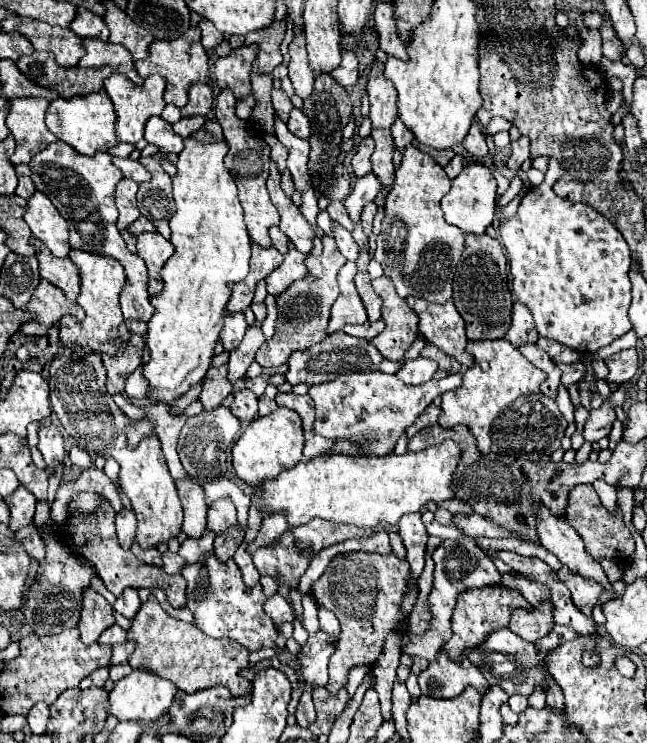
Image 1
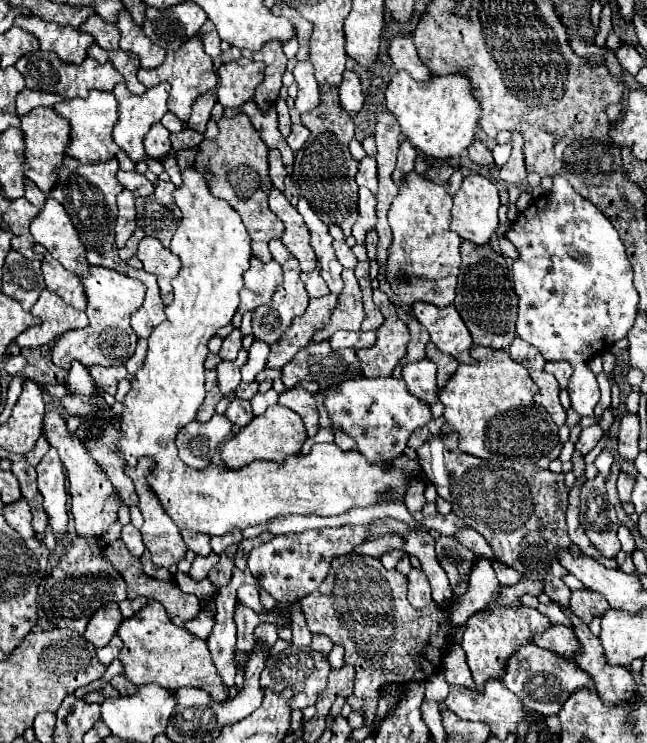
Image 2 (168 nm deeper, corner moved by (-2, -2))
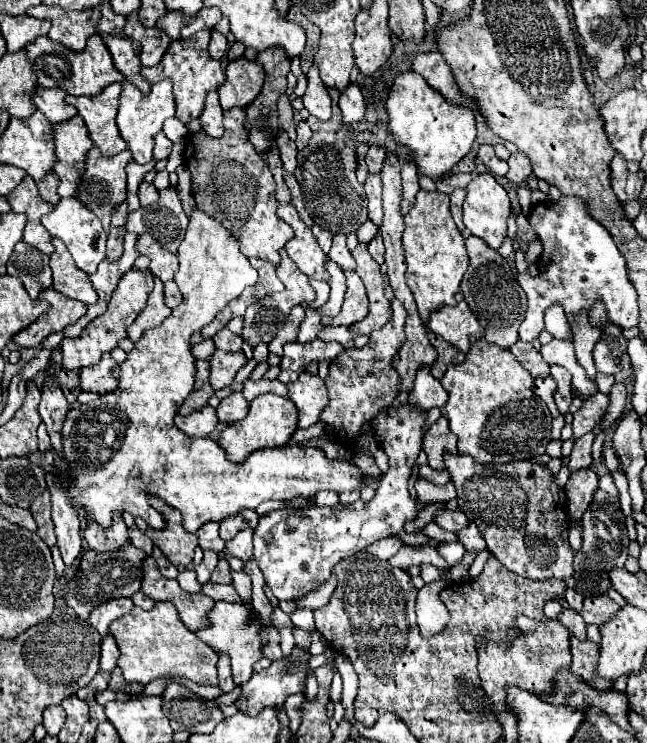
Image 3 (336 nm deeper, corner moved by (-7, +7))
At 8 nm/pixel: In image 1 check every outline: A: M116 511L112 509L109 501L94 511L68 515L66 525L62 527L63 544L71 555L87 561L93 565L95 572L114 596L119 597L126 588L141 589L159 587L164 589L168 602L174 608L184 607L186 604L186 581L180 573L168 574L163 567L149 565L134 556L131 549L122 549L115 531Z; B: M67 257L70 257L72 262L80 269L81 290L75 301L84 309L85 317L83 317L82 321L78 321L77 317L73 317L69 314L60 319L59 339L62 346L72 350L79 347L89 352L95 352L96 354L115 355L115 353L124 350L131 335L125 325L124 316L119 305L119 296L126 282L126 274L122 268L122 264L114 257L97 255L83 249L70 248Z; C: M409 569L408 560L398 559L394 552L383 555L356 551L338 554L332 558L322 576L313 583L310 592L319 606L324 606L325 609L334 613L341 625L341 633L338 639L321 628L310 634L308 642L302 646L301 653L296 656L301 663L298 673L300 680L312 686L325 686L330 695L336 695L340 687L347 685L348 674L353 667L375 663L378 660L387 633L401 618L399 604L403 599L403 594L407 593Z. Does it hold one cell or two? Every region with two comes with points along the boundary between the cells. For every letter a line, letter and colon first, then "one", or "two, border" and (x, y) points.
A: one
B: one
C: two, border (338, 639), (335, 649), (328, 659), (328, 679), (325, 686)

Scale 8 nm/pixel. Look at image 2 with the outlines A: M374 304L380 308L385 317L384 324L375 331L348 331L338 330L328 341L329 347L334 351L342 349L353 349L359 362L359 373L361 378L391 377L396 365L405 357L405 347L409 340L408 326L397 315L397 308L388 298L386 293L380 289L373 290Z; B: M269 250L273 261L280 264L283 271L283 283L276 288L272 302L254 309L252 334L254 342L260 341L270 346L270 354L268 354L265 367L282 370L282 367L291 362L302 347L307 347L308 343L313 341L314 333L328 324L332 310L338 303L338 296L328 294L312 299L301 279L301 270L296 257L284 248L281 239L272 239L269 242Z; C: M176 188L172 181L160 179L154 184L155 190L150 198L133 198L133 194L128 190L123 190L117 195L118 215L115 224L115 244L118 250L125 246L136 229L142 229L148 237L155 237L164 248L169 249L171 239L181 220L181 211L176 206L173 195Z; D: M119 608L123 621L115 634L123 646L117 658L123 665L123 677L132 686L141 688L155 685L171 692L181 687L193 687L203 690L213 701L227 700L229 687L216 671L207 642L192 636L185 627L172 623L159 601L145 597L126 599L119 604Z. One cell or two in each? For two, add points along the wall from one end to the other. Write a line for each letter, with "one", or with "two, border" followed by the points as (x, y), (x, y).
A: two, border (377, 332), (376, 340), (371, 346), (359, 349), (356, 352)
B: two, border (310, 297), (305, 310), (291, 321), (279, 339), (270, 346)
C: two, border (135, 198), (135, 226), (137, 228)
D: two, border (149, 600), (141, 609), (123, 618)

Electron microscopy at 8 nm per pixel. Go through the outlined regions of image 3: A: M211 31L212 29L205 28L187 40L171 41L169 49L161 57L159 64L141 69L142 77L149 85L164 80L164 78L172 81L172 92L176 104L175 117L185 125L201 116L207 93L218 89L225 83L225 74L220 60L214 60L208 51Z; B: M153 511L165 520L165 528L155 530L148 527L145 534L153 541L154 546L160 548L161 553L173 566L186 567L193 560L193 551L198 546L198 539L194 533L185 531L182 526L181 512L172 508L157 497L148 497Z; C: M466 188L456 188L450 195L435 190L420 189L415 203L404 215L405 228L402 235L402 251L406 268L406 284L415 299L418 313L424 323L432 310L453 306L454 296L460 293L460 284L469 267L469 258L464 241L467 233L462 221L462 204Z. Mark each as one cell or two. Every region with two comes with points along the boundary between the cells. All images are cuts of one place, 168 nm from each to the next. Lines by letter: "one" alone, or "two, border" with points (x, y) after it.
A: one
B: one
C: two, border (450, 195), (450, 214), (464, 237)

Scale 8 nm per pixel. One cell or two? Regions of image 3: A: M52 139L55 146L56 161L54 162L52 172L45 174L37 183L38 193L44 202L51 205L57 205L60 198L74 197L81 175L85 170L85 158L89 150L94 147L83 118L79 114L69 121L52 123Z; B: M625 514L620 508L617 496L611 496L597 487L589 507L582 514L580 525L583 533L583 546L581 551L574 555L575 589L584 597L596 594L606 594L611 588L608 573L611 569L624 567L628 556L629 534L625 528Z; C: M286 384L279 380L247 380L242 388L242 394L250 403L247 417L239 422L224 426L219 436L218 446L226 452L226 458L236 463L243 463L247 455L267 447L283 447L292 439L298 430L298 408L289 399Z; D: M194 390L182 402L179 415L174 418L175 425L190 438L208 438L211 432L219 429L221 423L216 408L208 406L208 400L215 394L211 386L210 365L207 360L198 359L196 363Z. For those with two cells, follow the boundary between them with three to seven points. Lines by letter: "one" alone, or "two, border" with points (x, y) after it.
A: two, border (52, 170), (57, 177), (57, 188), (55, 190), (60, 197)
B: one
C: two, border (287, 397), (277, 393), (265, 392), (257, 395), (249, 402)
D: two, border (207, 406), (205, 405), (187, 415), (179, 415)

